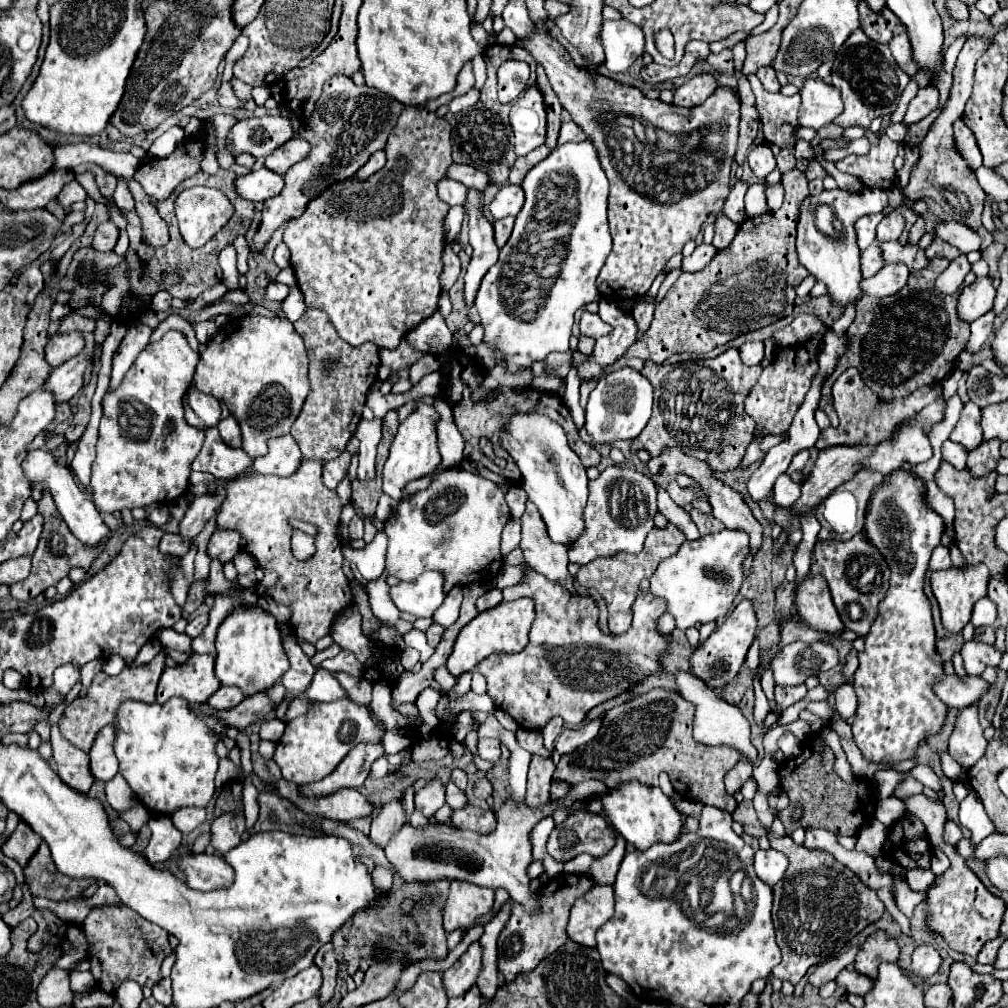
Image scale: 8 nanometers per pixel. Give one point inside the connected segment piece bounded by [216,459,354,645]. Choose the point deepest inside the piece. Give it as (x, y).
(259, 508)

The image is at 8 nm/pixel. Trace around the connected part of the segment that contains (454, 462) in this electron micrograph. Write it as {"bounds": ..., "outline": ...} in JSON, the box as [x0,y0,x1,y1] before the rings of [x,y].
{"bounds":[434,399,462,469],"outline":[[[436,399],[434,403],[436,411],[440,413],[440,423],[438,423],[438,449],[442,455],[442,469],[452,469],[458,467],[462,461],[462,435],[458,435],[458,429],[454,427],[452,419],[452,409],[448,403]]]}

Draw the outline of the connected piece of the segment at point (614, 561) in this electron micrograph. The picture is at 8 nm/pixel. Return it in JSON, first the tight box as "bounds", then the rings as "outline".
{"bounds":[576,523,684,635],"outline":[[[668,523],[664,529],[658,529],[654,527],[644,543],[644,549],[634,555],[634,553],[616,553],[612,557],[598,557],[586,565],[580,567],[578,575],[576,575],[576,581],[586,587],[586,589],[596,589],[604,601],[606,601],[606,607],[608,607],[608,627],[610,627],[610,633],[614,635],[620,635],[624,633],[630,623],[632,623],[632,603],[634,603],[634,595],[638,591],[638,585],[642,579],[648,579],[658,563],[670,555],[674,555],[680,545],[684,541],[684,533],[674,525],[674,523]]]}

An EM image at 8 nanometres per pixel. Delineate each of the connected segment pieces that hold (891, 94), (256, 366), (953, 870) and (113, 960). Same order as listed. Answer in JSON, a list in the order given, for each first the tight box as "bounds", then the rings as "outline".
[{"bounds":[832,29,910,129],"outline":[[[856,29],[840,47],[832,67],[832,85],[840,91],[844,103],[844,109],[834,119],[834,123],[840,127],[858,125],[868,129],[872,119],[880,115],[890,115],[896,109],[908,81],[910,77],[894,63],[888,45],[874,43],[864,35],[862,29]]]},{"bounds":[194,315,310,457],"outline":[[[240,315],[218,329],[200,353],[194,385],[226,403],[242,431],[242,449],[252,457],[268,453],[268,439],[288,435],[310,391],[302,337],[284,317]]]},{"bounds":[928,847,1006,957],"outline":[[[946,847],[946,855],[950,859],[950,869],[936,877],[936,885],[928,891],[928,923],[930,927],[944,937],[950,949],[976,957],[984,943],[998,937],[998,929],[1002,923],[1002,911],[1006,909],[1004,901],[994,897],[982,881],[968,869],[962,855],[954,849]]]},{"bounds":[82,905,172,993],"outline":[[[112,905],[92,909],[82,925],[82,931],[90,945],[88,959],[92,963],[92,975],[104,991],[114,993],[118,985],[128,979],[136,981],[140,987],[154,987],[162,979],[160,965],[164,957],[172,953],[168,933],[162,927],[142,919],[130,907]]]}]

